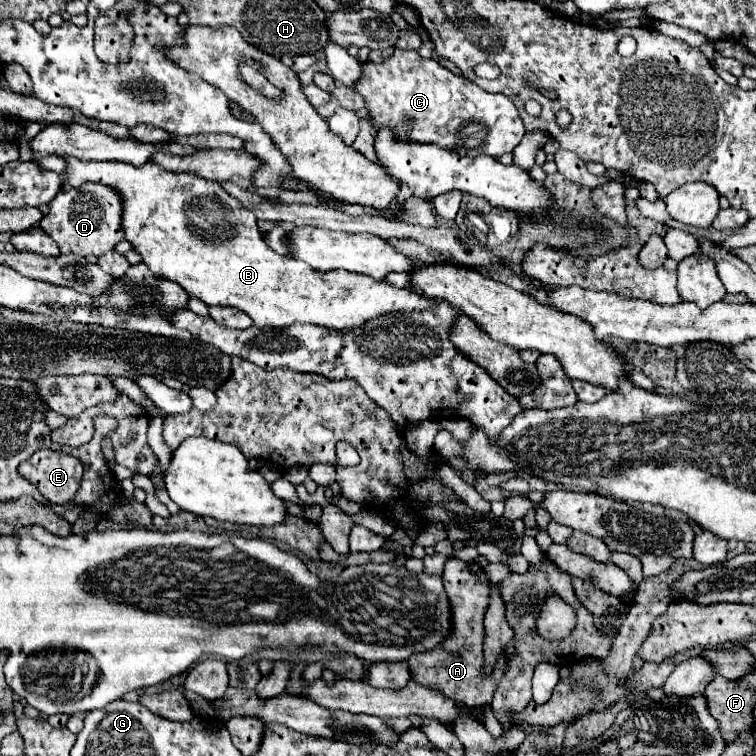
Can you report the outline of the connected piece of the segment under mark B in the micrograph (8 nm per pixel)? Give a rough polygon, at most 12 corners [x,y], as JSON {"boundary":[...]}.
{"boundary":[[67,163],[143,263],[255,327],[353,329],[435,301],[275,253],[219,183]]}

